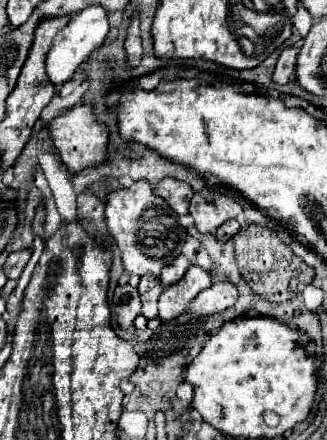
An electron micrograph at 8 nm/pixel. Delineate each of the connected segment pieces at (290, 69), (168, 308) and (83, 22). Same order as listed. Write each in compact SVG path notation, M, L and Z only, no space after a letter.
M289 46L281 52L275 72L273 72L273 82L277 84L287 84L295 72L295 60L297 60L297 48Z
M191 266L189 272L177 282L171 284L159 298L159 320L161 322L169 322L175 320L177 316L181 316L189 302L205 288L209 288L213 284L211 274L205 272L199 266Z
M89 6L89 8L85 8L83 12L73 14L71 20L69 20L69 24L67 24L61 32L57 32L57 36L53 38L51 50L49 50L47 60L45 60L47 80L49 80L53 86L61 86L61 84L69 82L71 76L75 74L75 70L79 68L79 64L81 64L83 60L87 60L89 54L103 44L107 32L109 32L107 12L105 12L101 6Z

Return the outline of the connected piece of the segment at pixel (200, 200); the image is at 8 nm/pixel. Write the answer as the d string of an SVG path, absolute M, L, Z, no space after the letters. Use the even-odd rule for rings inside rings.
M207 188L195 192L189 204L189 214L201 234L213 234L225 220L237 218L241 212L243 208L233 198Z

